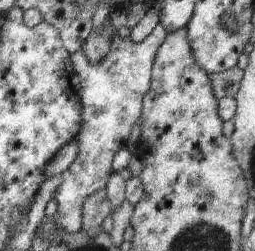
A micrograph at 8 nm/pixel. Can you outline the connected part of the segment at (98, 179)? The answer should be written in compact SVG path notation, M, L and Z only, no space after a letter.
M157 24L153 31L142 41L133 42L127 40L126 47L112 49L100 63L90 63L82 50L71 53L70 61L80 78L81 104L82 104L82 124L79 130L78 141L80 144L79 155L75 158L70 167L62 172L62 185L58 189L54 199L57 201L57 211L53 216L58 229L63 229L66 233L81 231L83 221L83 205L90 195L97 191L102 191L107 187L112 171L112 160L114 156L126 146L132 129L138 119L141 119L144 95L148 93L151 85L151 69L158 48L164 43L167 33L162 25Z

